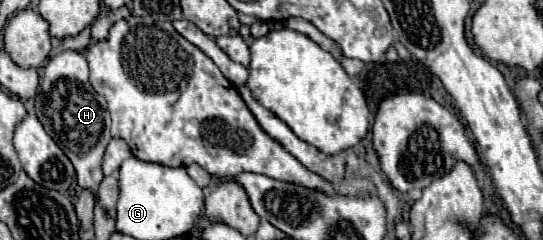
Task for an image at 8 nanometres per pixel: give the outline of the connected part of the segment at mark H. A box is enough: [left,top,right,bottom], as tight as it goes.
[35,52,111,190]

